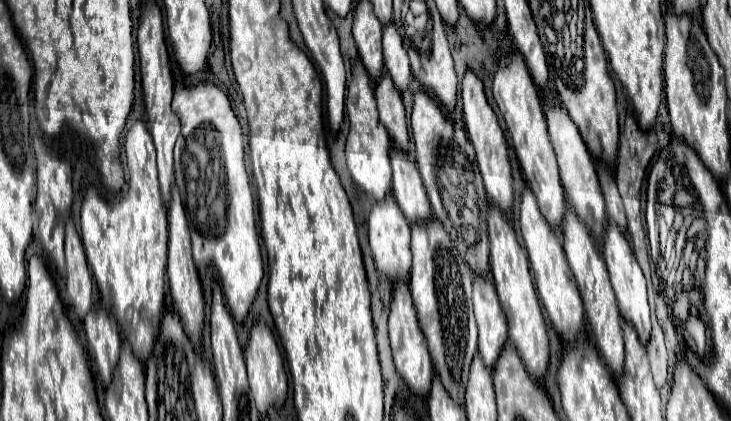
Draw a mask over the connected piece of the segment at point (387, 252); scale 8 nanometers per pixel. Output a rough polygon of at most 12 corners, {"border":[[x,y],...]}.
{"border":[[394,196],[368,218],[380,274],[408,280],[410,222]]}

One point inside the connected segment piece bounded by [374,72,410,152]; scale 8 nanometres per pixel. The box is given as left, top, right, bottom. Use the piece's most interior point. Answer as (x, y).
(392, 115)

